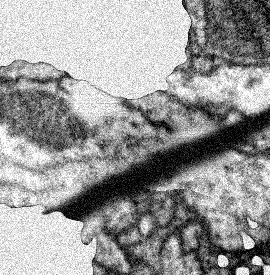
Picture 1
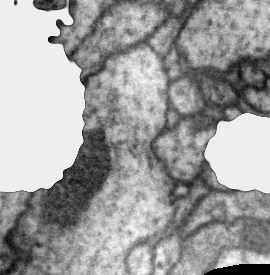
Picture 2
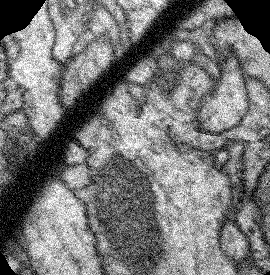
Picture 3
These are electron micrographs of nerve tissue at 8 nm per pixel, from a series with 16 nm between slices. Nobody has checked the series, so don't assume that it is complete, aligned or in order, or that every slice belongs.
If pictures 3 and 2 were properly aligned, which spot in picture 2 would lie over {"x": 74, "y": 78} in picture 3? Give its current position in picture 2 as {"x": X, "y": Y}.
{"x": 117, "y": 15}

